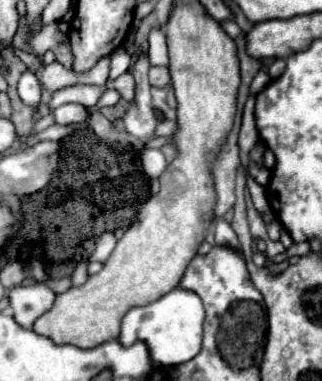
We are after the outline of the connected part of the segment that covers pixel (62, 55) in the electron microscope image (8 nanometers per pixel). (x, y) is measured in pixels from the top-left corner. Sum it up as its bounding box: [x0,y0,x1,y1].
[27,23,75,69]

